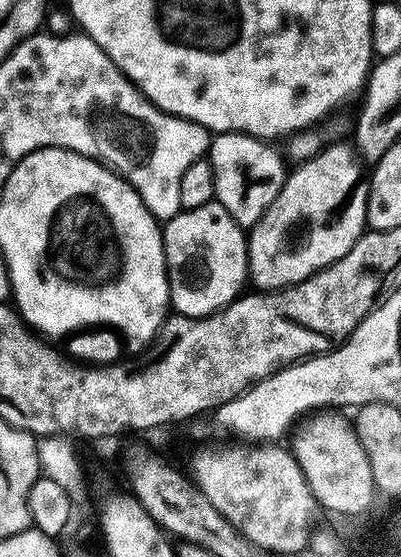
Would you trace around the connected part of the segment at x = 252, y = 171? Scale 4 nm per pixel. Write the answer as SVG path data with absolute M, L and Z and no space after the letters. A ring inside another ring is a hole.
M224 131L211 140L209 158L215 178L215 199L244 229L254 227L255 223L273 204L274 198L281 193L287 179L288 168L283 168L283 159L262 139L240 134L238 131Z

